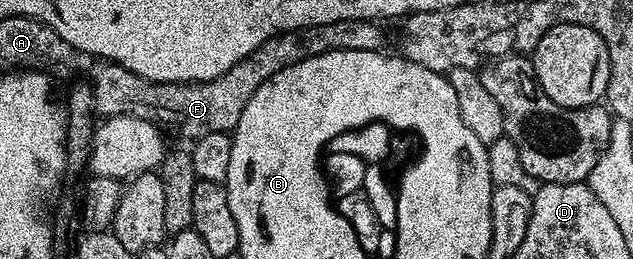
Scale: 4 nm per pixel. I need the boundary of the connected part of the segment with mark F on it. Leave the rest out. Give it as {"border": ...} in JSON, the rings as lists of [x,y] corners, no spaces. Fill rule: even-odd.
{"border":[[[343,19],[339,23],[323,23],[304,32],[280,33],[267,39],[251,55],[247,55],[231,71],[219,75],[210,81],[190,81],[187,85],[179,83],[159,83],[148,81],[135,75],[127,67],[112,63],[97,63],[87,75],[92,85],[94,107],[102,118],[107,117],[142,117],[151,121],[162,130],[174,129],[181,137],[196,139],[212,133],[232,134],[239,123],[243,107],[267,83],[271,75],[299,63],[301,58],[323,55],[327,51],[378,51],[385,41],[385,33],[376,20],[356,21]]]}

